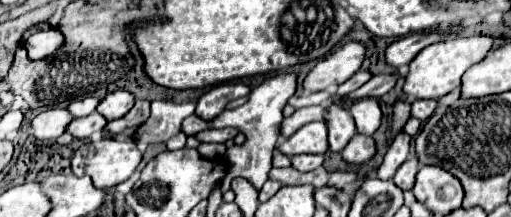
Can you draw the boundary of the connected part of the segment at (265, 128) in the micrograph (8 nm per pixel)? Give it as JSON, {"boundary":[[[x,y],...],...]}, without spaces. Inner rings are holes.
{"boundary":[[[294,72],[272,76],[250,92],[250,98],[244,106],[240,106],[236,110],[224,110],[212,122],[206,122],[193,114],[184,119],[181,131],[189,137],[208,128],[242,130],[246,134],[246,142],[240,148],[226,150],[226,162],[228,162],[228,174],[226,176],[228,178],[246,178],[256,190],[260,190],[264,186],[264,182],[268,180],[268,174],[272,168],[272,154],[274,154],[274,148],[278,142],[278,132],[280,132],[280,122],[282,122],[282,108],[296,94],[296,86],[298,86],[298,76]]]}

